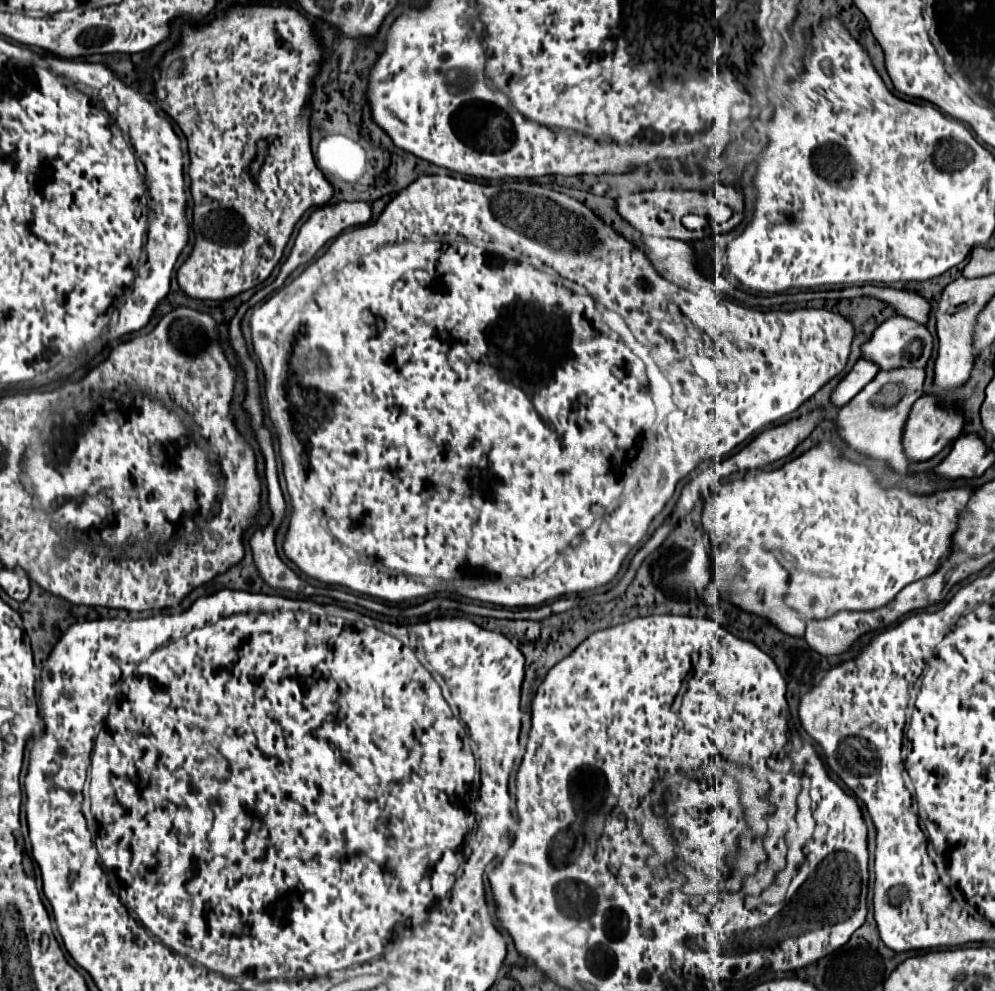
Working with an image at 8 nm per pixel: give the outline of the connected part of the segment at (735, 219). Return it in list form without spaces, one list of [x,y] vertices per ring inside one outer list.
[[[725,185],[713,187],[713,193],[715,193],[719,203],[725,203],[733,211],[731,217],[725,223],[715,225],[717,233],[727,233],[727,231],[731,231],[743,219],[743,199],[741,199],[741,195],[733,187],[725,187]]]

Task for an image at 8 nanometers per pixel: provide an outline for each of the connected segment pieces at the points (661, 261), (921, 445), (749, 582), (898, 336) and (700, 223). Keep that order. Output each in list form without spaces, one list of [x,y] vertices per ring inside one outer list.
[[[641,237],[641,249],[659,271],[661,277],[667,281],[687,289],[687,291],[701,291],[703,287],[711,287],[711,281],[701,277],[693,263],[691,263],[691,247],[677,239],[659,239],[659,237]]]
[[[921,397],[919,401],[915,401],[905,427],[903,427],[903,449],[909,461],[927,461],[933,455],[937,455],[949,441],[955,441],[963,431],[963,415],[959,411],[955,411],[953,407],[941,407],[933,397]]]
[[[821,443],[813,449],[809,449],[807,453],[803,453],[801,457],[785,463],[781,469],[775,471],[749,471],[747,475],[743,475],[741,479],[735,479],[731,483],[721,485],[711,499],[705,503],[703,509],[703,527],[709,533],[709,547],[711,547],[711,557],[715,561],[715,583],[719,589],[725,591],[725,599],[731,601],[733,605],[741,607],[743,611],[767,617],[769,621],[773,621],[781,631],[787,631],[789,635],[795,637],[803,637],[805,633],[805,623],[809,619],[823,619],[829,617],[837,611],[867,611],[867,609],[877,609],[887,605],[905,585],[923,579],[927,575],[931,575],[931,571],[935,571],[939,559],[943,555],[947,555],[949,545],[951,545],[951,535],[957,527],[957,515],[959,511],[965,507],[967,499],[969,499],[971,491],[969,489],[949,489],[949,491],[939,491],[931,497],[917,497],[917,495],[909,495],[903,489],[889,489],[883,491],[873,475],[869,473],[869,469],[865,465],[855,465],[849,463],[845,459],[839,457],[839,451],[835,445],[831,443]]]
[[[895,315],[885,323],[881,323],[873,331],[871,339],[861,345],[861,359],[875,363],[879,371],[891,371],[899,367],[925,367],[927,359],[931,357],[931,349],[933,349],[933,337],[925,325]]]
[[[688,214],[682,218],[682,223],[687,229],[694,230],[698,227],[707,227],[710,220],[704,216]]]

